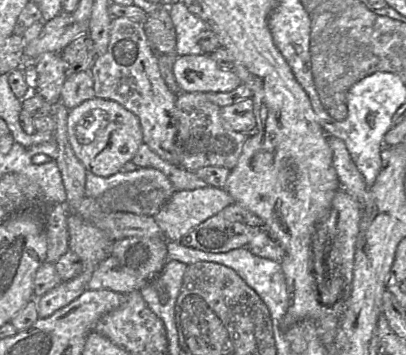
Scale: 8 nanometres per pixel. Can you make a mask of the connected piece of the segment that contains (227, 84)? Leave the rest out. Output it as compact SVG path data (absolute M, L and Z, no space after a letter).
M210 54L179 56L173 74L183 92L231 92L243 84L234 71L221 69Z

